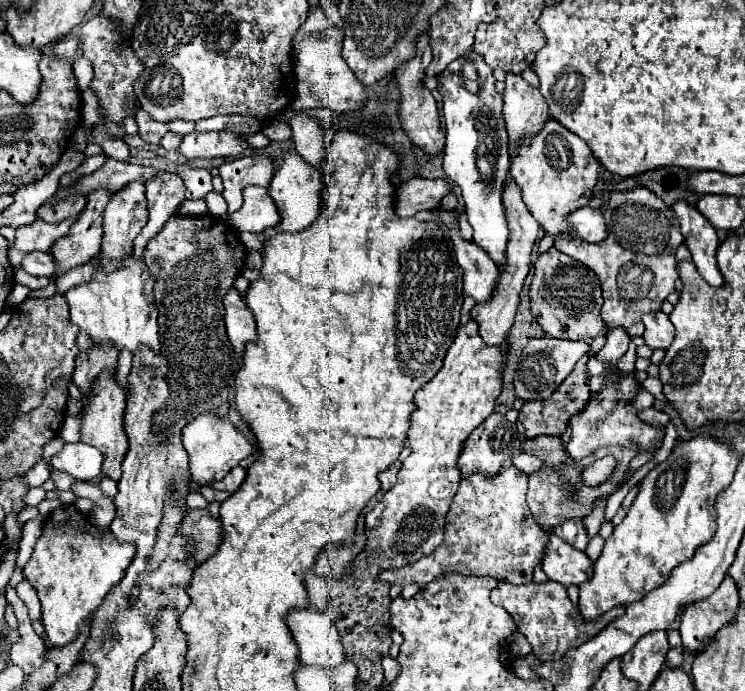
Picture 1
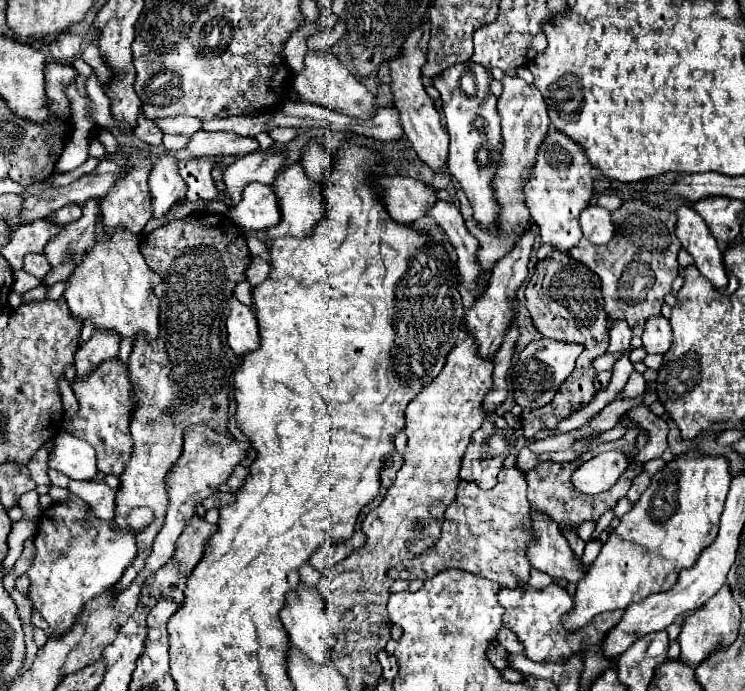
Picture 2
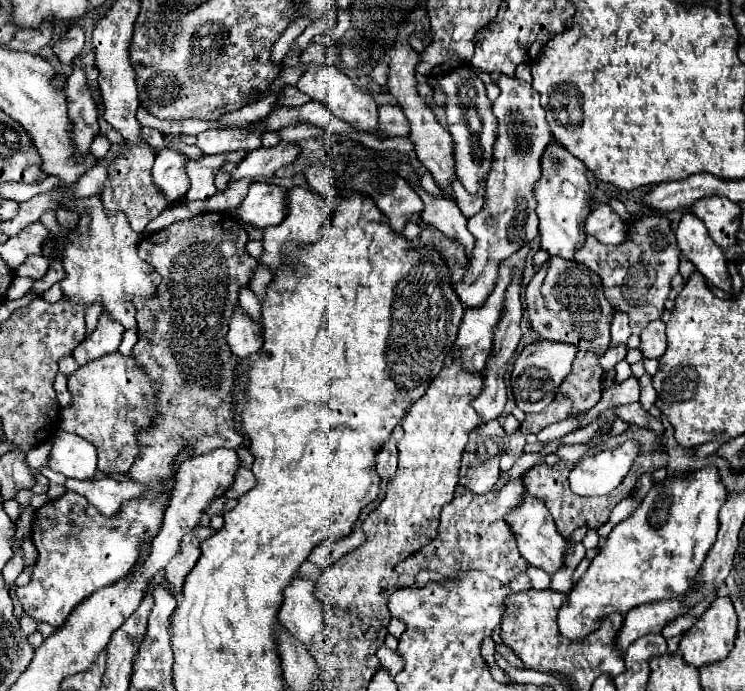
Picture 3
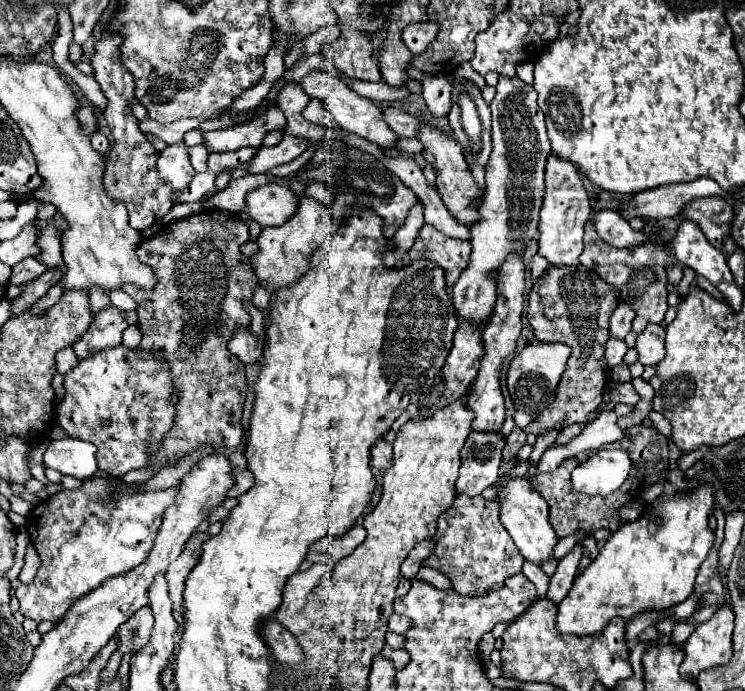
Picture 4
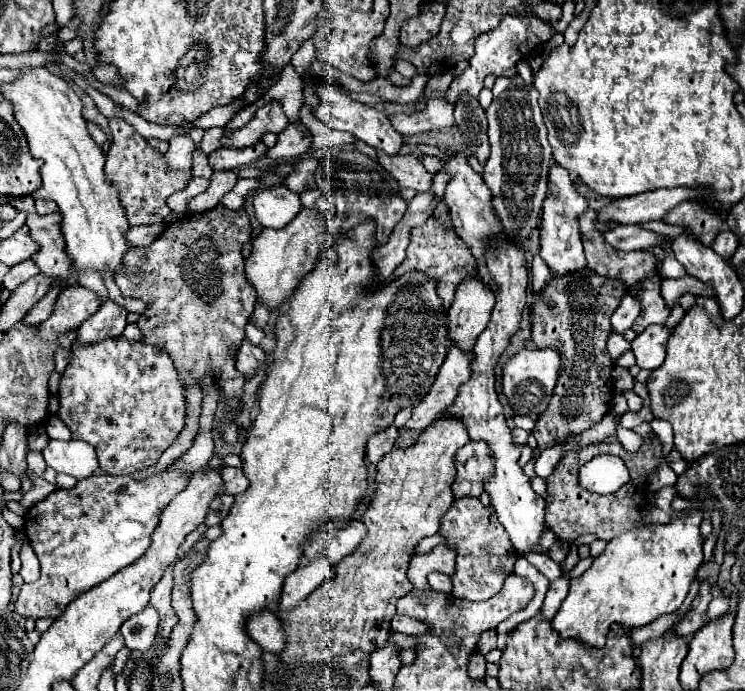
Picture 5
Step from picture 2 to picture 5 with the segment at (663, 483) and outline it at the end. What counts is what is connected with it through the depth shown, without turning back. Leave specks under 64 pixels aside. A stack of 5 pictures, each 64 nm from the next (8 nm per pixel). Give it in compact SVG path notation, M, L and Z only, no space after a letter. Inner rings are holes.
M684 510L682 518L672 518L670 524L666 526L646 524L640 526L638 530L624 532L622 536L610 540L606 544L606 550L598 558L594 558L592 566L582 576L570 580L568 596L564 598L558 614L550 622L552 628L558 632L560 640L576 638L588 646L602 648L612 622L632 630L652 624L664 614L676 612L688 594L688 588L698 572L698 566L702 564L700 522L702 522L702 510Z

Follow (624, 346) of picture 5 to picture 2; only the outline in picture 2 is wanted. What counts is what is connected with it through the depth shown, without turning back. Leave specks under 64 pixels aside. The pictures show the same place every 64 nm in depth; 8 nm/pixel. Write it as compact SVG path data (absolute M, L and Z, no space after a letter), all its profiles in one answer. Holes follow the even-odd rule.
M606 352L604 356L596 358L596 360L594 360L594 368L596 368L596 372L602 372L602 370L612 370L614 362L616 362L620 356L622 356L620 352L616 352L616 354L610 354L610 352Z

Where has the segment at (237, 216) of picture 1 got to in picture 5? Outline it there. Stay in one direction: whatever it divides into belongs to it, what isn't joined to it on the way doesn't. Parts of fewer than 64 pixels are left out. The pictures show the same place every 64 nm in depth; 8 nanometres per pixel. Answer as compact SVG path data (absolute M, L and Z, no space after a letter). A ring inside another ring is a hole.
M284 184L260 190L254 196L254 216L264 228L282 230L300 210L298 194L288 190Z

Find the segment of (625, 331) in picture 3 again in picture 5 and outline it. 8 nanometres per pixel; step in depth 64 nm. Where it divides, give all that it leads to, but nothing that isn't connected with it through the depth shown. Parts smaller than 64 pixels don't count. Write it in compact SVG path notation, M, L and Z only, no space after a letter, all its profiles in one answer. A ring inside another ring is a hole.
M624 294L620 306L612 314L612 328L614 328L614 332L622 334L624 330L632 328L634 320L638 318L638 314L640 314L640 300L634 298L632 294Z

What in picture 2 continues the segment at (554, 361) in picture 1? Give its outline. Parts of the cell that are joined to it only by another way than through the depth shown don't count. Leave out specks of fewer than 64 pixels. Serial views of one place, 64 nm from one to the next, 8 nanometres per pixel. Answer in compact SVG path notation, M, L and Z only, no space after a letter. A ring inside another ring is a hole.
M534 340L530 342L518 356L518 362L512 370L512 386L514 386L514 400L522 408L540 408L546 406L554 394L558 392L560 384L572 374L574 362L578 354L582 352L582 346L558 342L558 340Z

